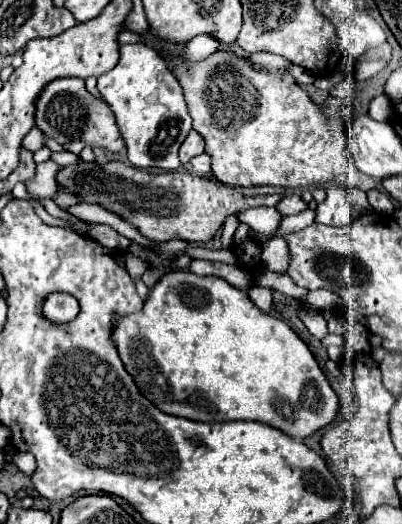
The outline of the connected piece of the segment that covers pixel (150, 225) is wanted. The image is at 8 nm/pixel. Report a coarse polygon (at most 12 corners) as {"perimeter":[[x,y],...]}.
{"perimeter":[[79,159],[59,191],[143,237],[209,241],[227,215],[281,195],[243,197],[189,173]]}

